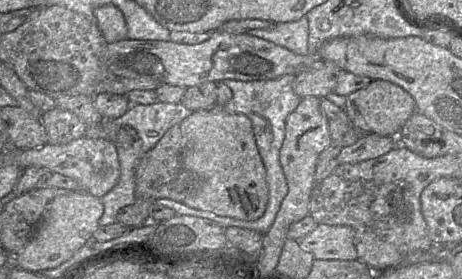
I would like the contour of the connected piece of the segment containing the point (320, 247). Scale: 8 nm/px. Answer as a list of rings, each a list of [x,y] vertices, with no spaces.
[[[320,224],[297,241],[317,260],[357,260],[350,226]]]

